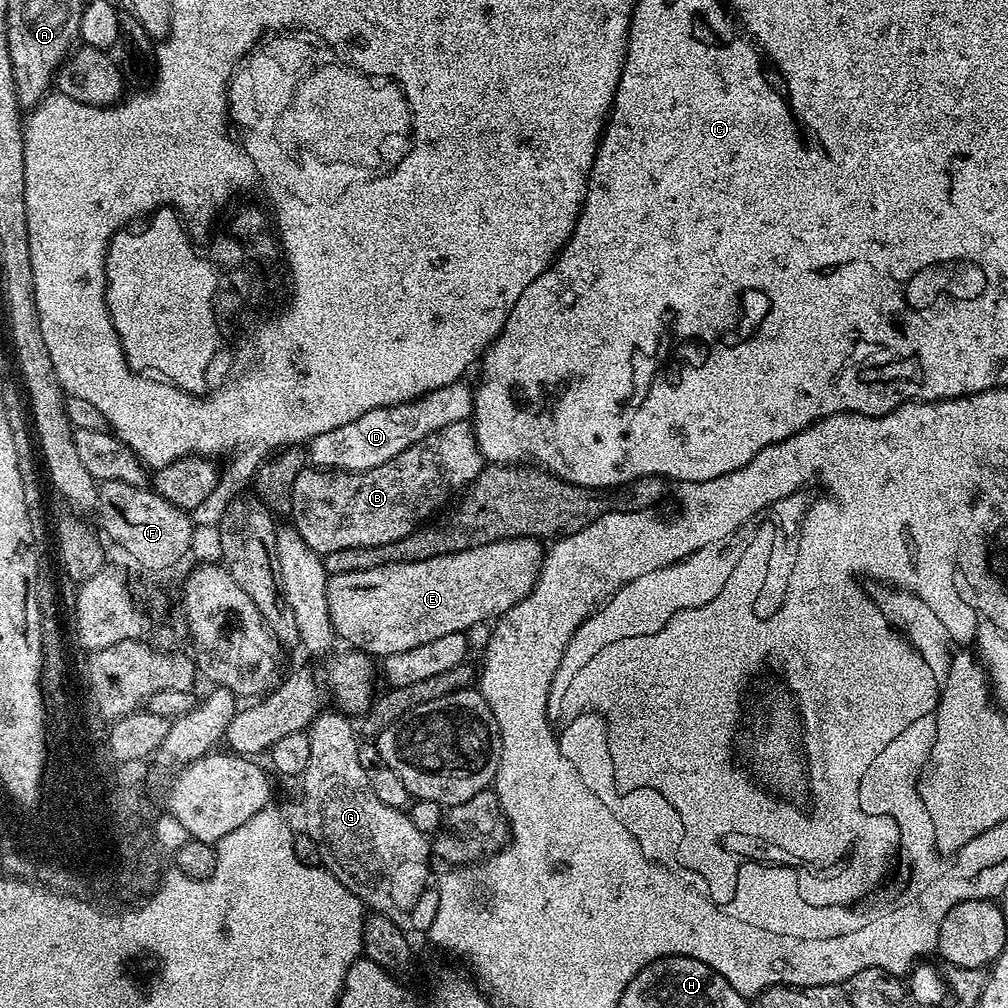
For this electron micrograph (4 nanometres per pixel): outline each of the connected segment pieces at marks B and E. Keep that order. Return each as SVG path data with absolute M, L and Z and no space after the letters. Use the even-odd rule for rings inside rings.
M468 420L453 422L426 434L420 441L414 442L388 462L364 472L325 470L317 466L304 467L297 474L293 484L291 523L298 530L298 534L302 534L302 542L306 542L310 550L319 552L321 557L329 556L338 550L386 546L386 542L398 542L398 538L406 538L406 534L421 527L433 514L439 513L453 497L463 493L464 489L478 478L484 467L486 461L480 453L475 427Z
M515 536L498 542L490 542L486 546L474 546L461 552L442 554L438 558L426 558L422 562L398 562L386 566L374 566L366 570L350 570L349 572L337 572L329 575L326 586L326 606L328 607L332 629L336 631L337 637L341 641L344 639L348 643L345 645L361 652L367 652L373 658L402 654L406 650L414 650L414 646L422 646L422 642L434 642L434 638L443 638L445 634L467 633L468 628L476 628L479 624L486 623L487 620L492 622L504 616L515 604L521 604L531 594L532 588L536 585L536 579L540 576L540 568L544 565L546 555L545 545L540 544L543 543L535 536Z

